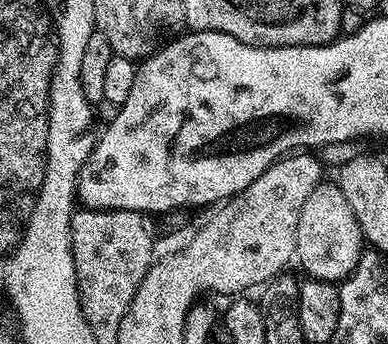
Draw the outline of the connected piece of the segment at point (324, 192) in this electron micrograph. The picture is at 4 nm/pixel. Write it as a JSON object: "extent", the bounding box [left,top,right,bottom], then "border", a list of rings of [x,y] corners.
{"extent":[296,182,363,284],"border":[[[337,182],[318,183],[316,189],[308,193],[304,209],[300,209],[300,221],[296,229],[296,263],[306,270],[305,274],[309,278],[337,284],[354,271],[363,250],[360,221],[356,221],[356,213],[352,213],[352,205],[348,205]]]}

